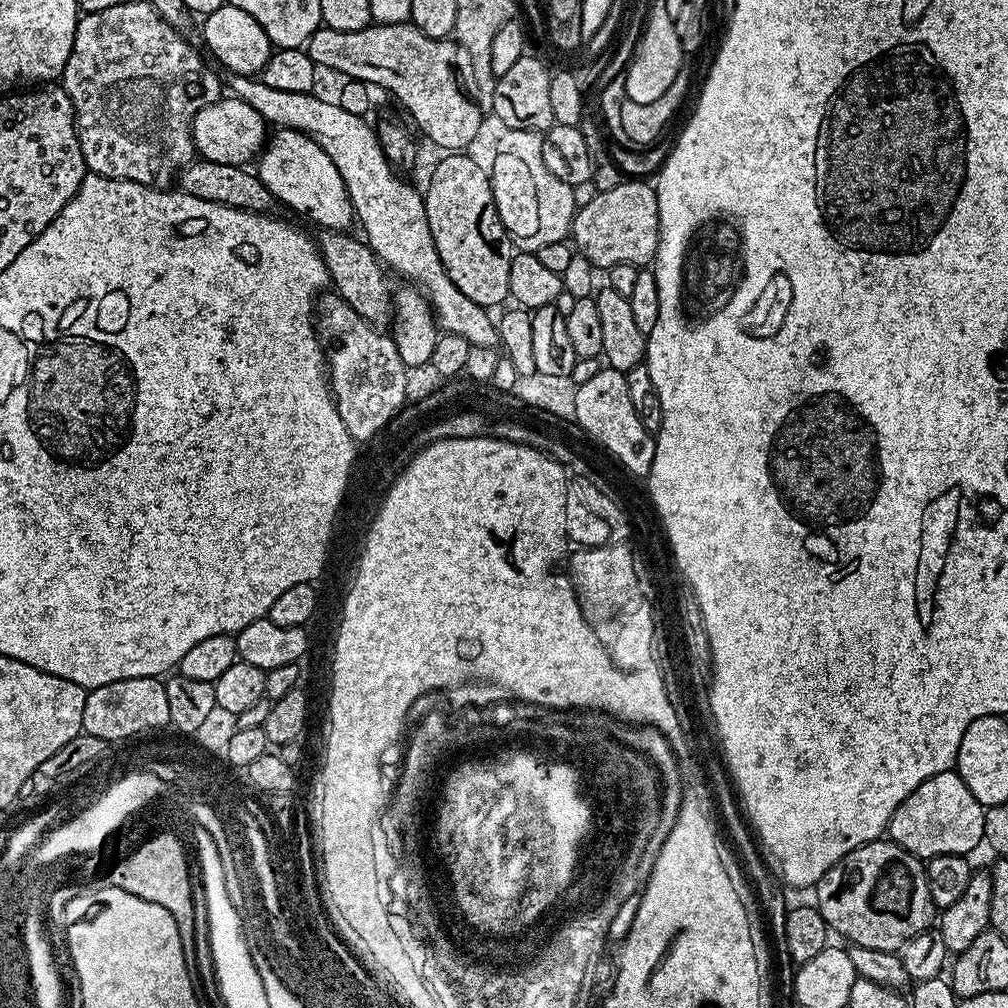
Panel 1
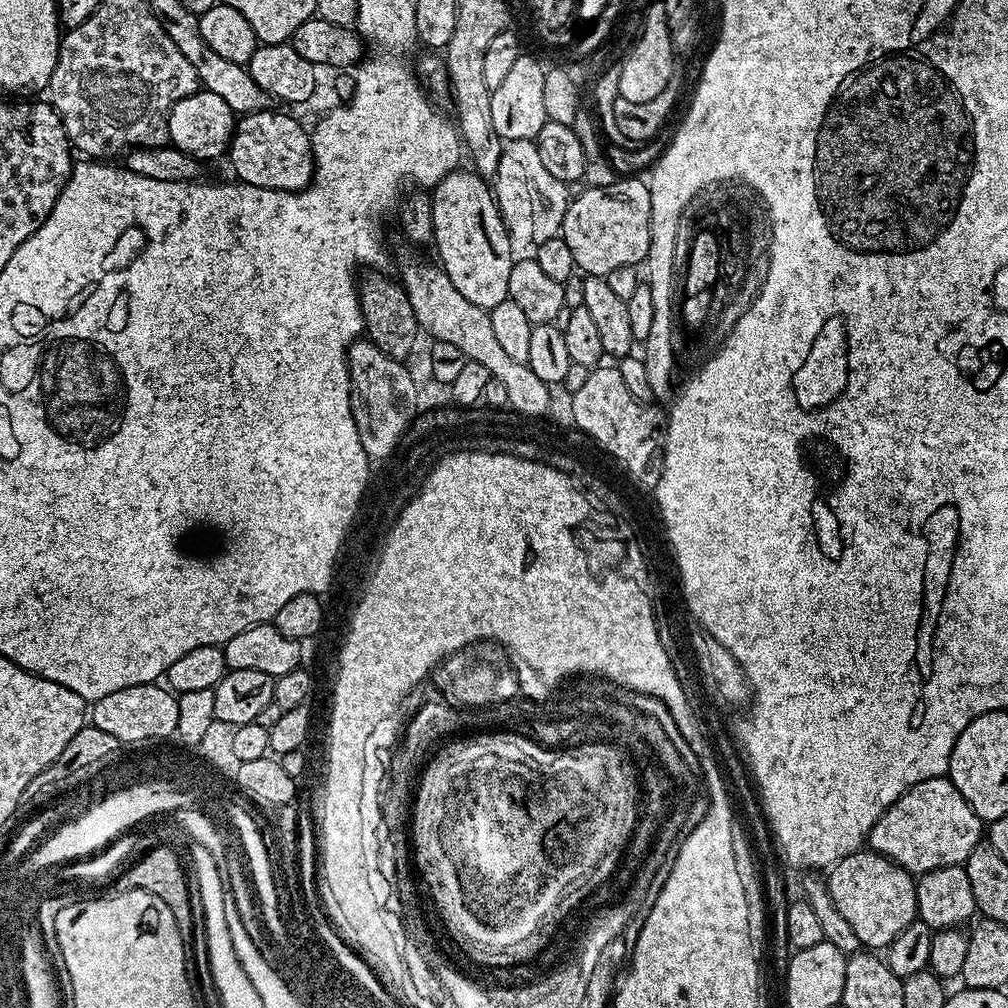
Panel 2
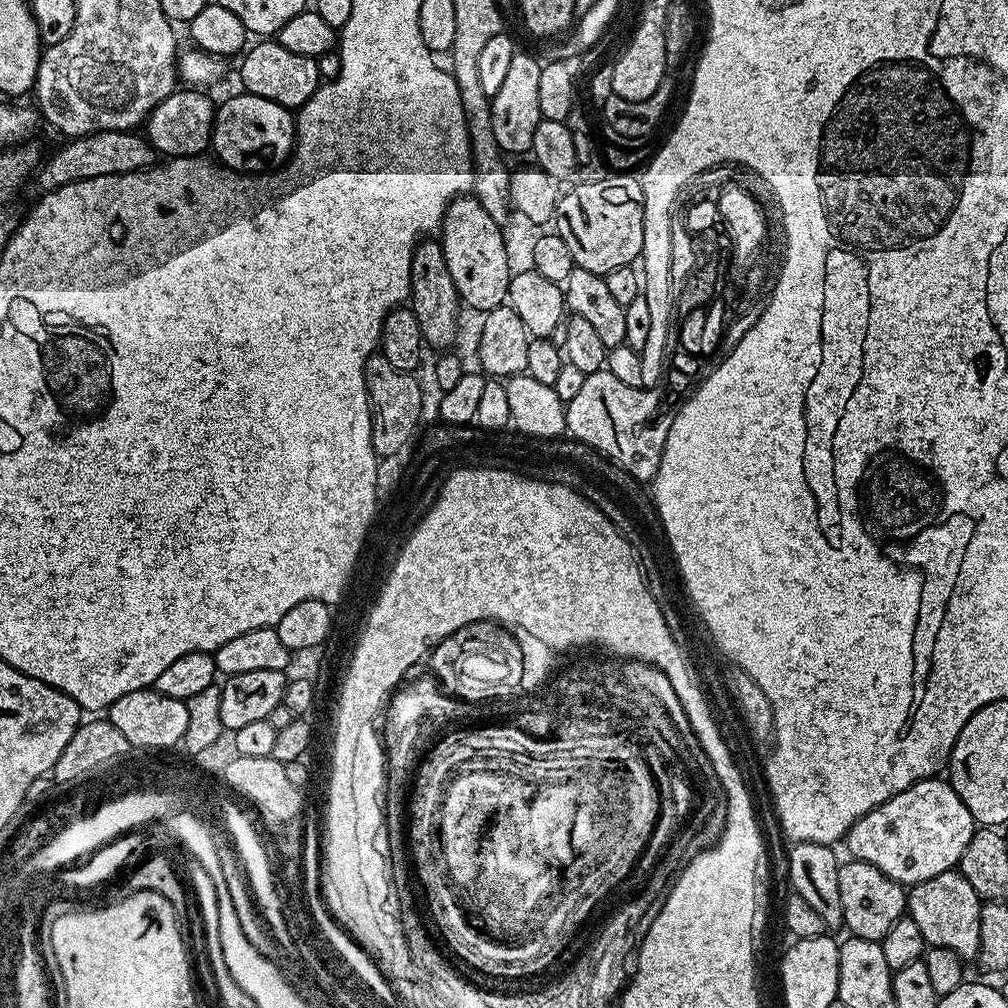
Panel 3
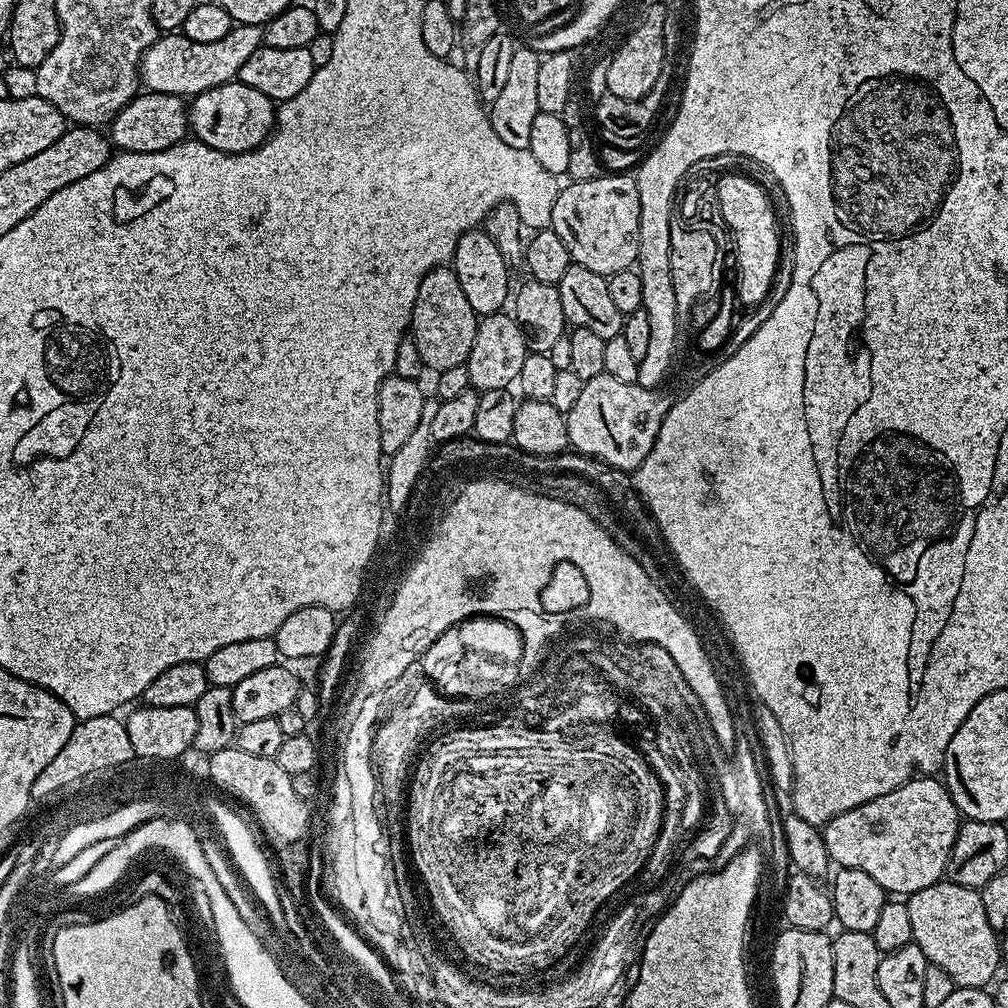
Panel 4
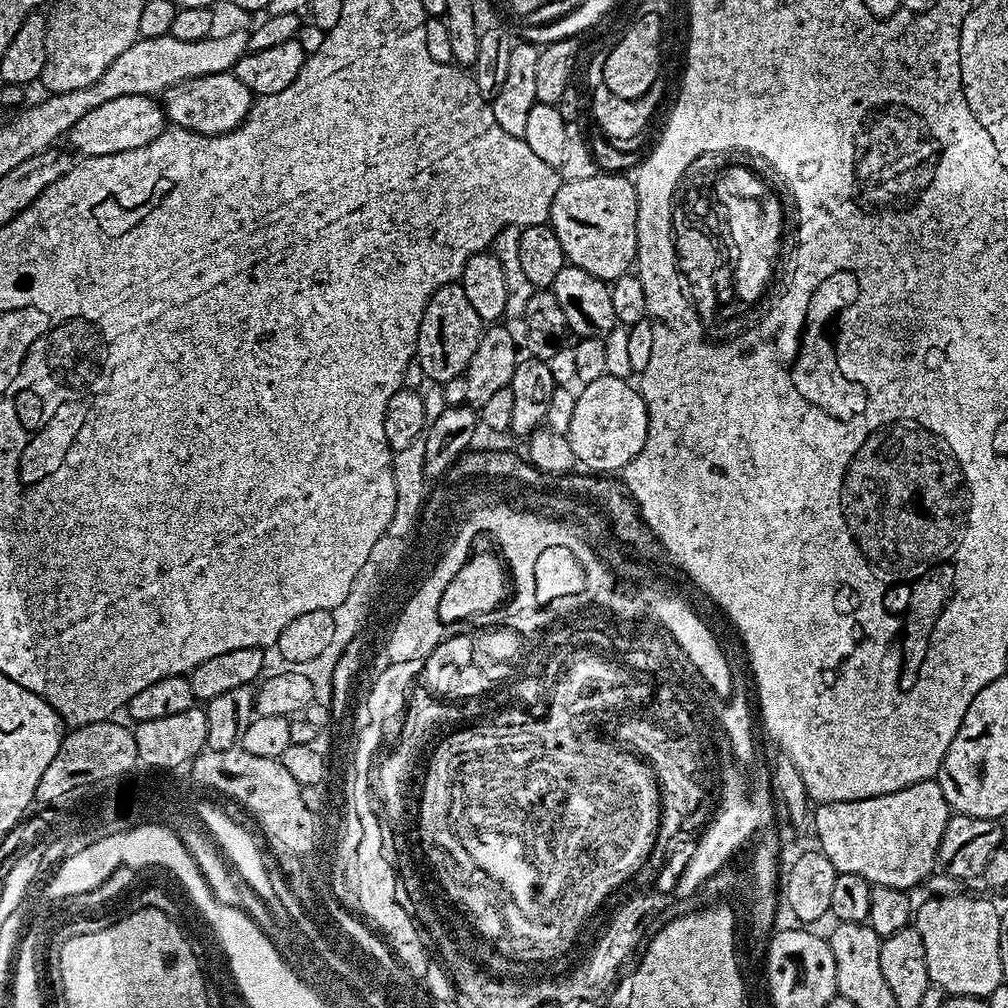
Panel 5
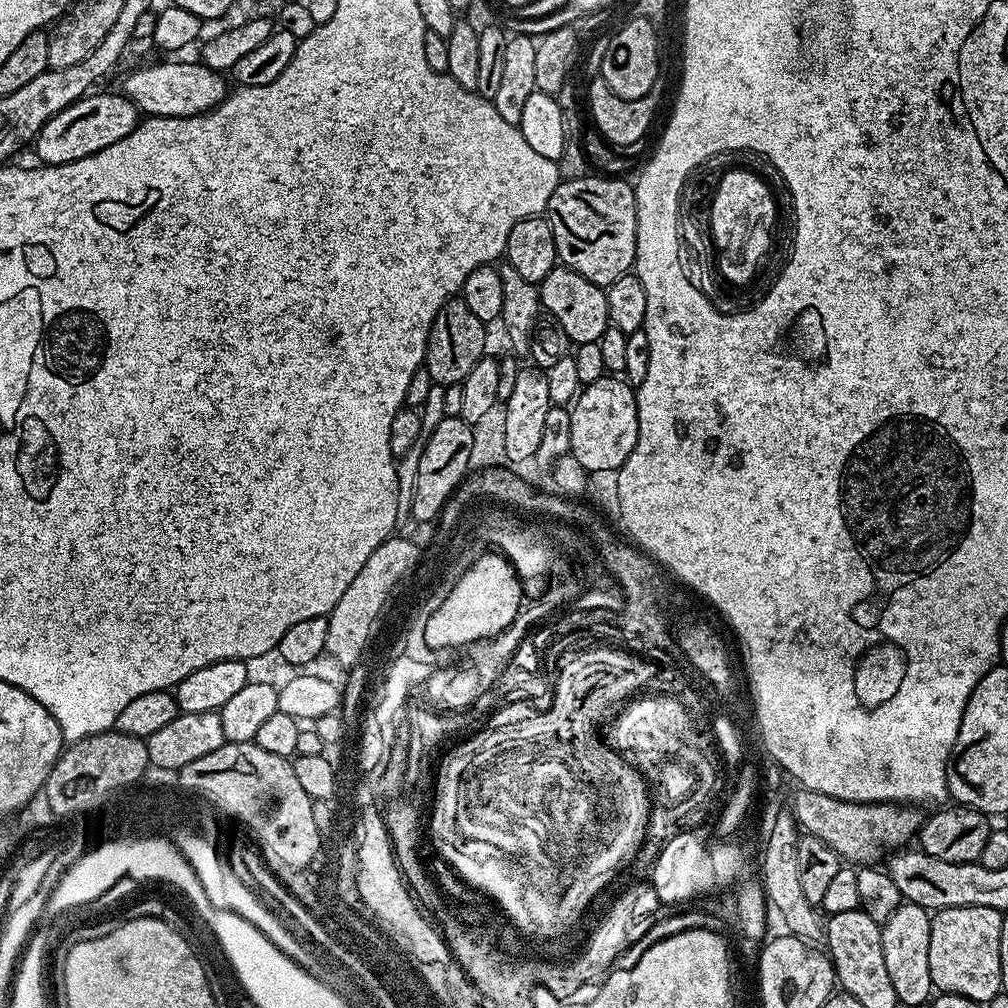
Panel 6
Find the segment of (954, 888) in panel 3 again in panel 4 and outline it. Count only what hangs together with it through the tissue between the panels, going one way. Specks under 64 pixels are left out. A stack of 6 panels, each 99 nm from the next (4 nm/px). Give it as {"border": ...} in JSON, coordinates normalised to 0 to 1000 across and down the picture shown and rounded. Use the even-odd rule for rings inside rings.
{"border":[[[937,871],[931,877],[919,879],[919,883],[904,886],[899,896],[907,922],[905,936],[919,946],[922,956],[938,962],[949,980],[979,981],[989,971],[993,930],[983,921],[969,882],[950,879]]]}

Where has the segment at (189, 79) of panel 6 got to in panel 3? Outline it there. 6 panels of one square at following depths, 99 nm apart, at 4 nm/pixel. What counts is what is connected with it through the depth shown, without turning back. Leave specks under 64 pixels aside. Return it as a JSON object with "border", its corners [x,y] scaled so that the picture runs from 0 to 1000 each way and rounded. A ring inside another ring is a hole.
{"border":[[[241,89],[227,99],[217,100],[210,116],[209,150],[214,150],[213,158],[223,167],[231,167],[234,171],[247,173],[266,173],[286,162],[294,145],[294,117],[291,108],[280,105],[276,101],[268,101],[268,97],[260,97],[256,93],[248,93]]]}

